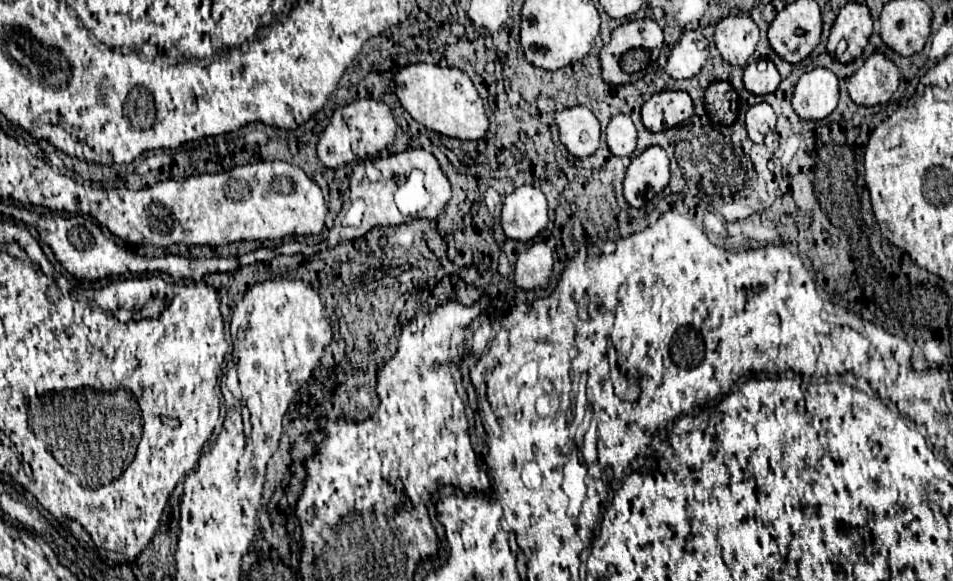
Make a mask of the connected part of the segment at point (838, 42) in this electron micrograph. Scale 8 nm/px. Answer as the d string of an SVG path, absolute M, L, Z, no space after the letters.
M857 2L845 4L827 40L827 50L831 58L839 60L841 64L853 62L863 54L865 46L869 44L871 32L873 32L873 18L869 8Z

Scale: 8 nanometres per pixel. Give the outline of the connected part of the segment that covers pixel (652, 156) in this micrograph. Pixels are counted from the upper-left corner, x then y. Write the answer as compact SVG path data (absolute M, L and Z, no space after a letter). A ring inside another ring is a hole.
M651 146L631 160L623 180L623 194L633 208L643 208L647 196L665 190L667 184L669 156L661 146Z

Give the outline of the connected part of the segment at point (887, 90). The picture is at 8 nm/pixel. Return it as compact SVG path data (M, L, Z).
M873 52L851 76L847 88L851 100L861 106L883 104L899 88L899 70L885 54Z

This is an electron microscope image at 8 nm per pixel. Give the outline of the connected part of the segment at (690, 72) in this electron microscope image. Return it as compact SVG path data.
M691 30L685 32L681 40L673 46L665 72L675 80L693 78L695 74L699 74L707 58L709 58L709 40L699 30Z

